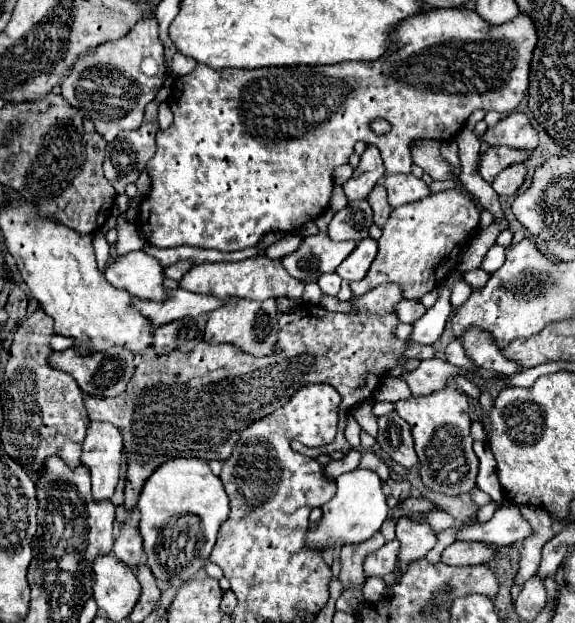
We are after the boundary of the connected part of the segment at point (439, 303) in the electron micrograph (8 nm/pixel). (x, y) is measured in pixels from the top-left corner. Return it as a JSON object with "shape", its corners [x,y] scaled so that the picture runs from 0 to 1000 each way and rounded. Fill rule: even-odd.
{"shape":[[[779,457],[762,461],[762,480],[751,496],[744,496],[730,512],[720,515],[717,538],[710,551],[730,551],[730,554],[751,554],[772,531],[772,522],[786,502],[783,490],[783,470],[786,464]]]}

